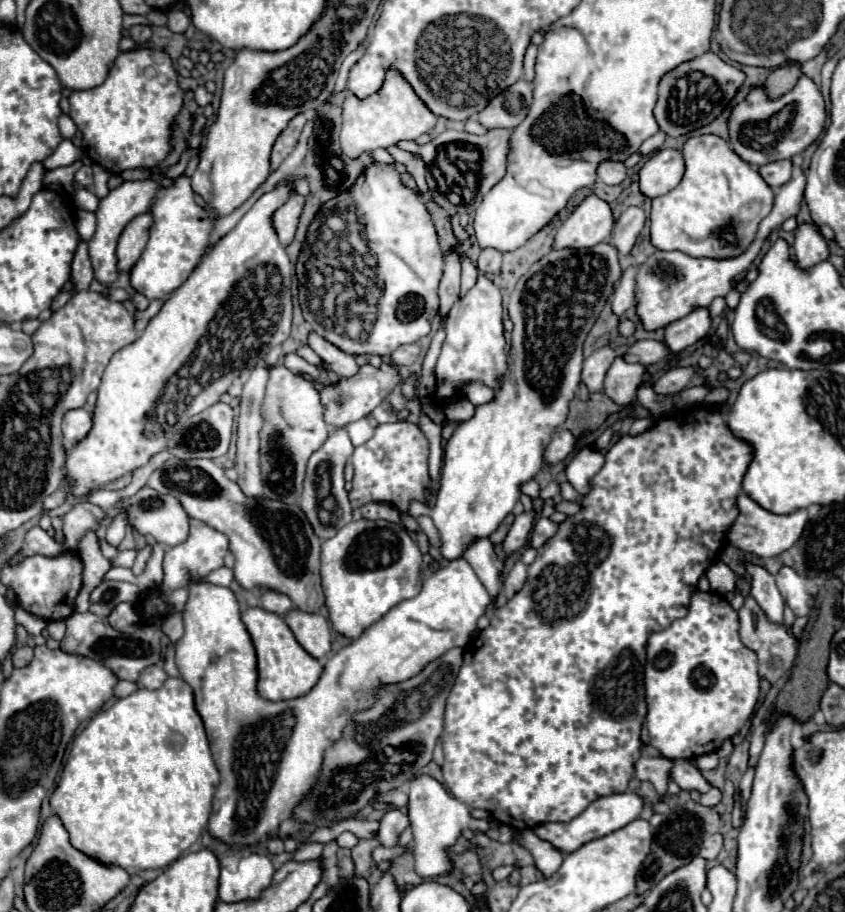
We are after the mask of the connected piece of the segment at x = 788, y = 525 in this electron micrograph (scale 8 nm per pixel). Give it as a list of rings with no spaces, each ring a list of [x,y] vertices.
[[[742,493],[738,497],[738,509],[740,509],[740,515],[728,531],[728,543],[746,551],[746,553],[756,555],[756,557],[764,557],[764,559],[766,557],[776,557],[784,551],[788,551],[800,539],[800,535],[804,531],[804,525],[808,521],[806,509],[798,509],[790,515],[774,515],[774,513],[762,509],[746,493]]]

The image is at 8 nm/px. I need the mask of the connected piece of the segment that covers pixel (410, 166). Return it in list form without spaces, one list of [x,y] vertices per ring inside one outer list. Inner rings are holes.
[[[391,146],[387,148],[386,151],[388,151],[400,165],[404,165],[404,171],[416,181],[416,185],[418,185],[420,193],[424,195],[424,199],[426,199],[426,201],[434,201],[434,199],[432,199],[432,193],[430,193],[430,189],[428,189],[428,185],[426,185],[426,165],[424,165],[424,161],[422,161],[418,155],[404,151],[397,146]]]

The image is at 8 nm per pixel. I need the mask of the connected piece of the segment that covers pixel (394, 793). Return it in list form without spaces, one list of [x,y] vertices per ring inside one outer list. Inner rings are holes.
[[[392,789],[392,791],[388,791],[388,793],[376,795],[376,797],[372,799],[372,803],[386,803],[386,805],[394,805],[394,807],[402,809],[402,807],[406,807],[406,803],[408,803],[408,795],[402,793],[402,791],[398,791],[398,789]]]

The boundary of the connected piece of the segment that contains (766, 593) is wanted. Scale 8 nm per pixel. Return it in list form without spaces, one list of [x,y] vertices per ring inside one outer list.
[[[748,565],[746,571],[752,577],[752,597],[758,601],[768,621],[782,625],[784,623],[784,617],[782,617],[784,597],[780,595],[774,577],[764,567],[758,567],[758,565]]]

